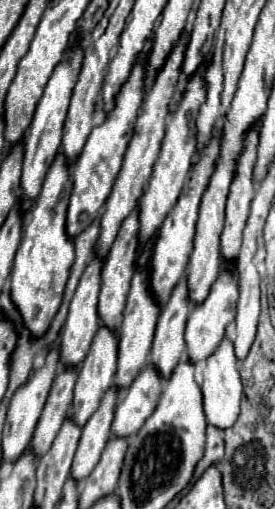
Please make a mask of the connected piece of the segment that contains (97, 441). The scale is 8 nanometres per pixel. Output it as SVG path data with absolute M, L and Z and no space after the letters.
M111 386L105 392L97 412L83 426L83 434L81 434L77 454L75 454L75 460L71 466L73 478L81 480L93 472L93 466L97 466L97 462L105 450L105 442L111 438L111 424L115 418L117 398L119 398L119 388Z

